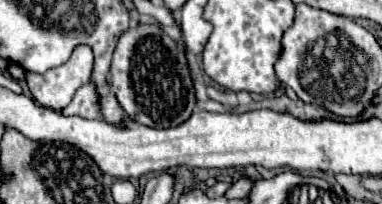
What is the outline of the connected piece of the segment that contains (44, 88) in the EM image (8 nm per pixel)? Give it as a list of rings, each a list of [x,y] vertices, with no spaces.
[[[80,45],[64,65],[54,67],[42,75],[26,73],[32,99],[46,109],[62,111],[72,101],[74,93],[90,81],[92,61],[92,49]]]

